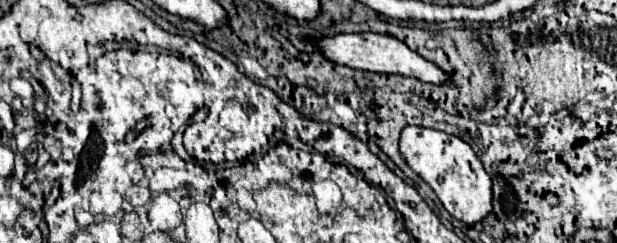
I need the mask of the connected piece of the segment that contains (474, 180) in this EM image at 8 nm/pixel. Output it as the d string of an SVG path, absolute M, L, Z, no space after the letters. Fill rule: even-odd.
M406 126L400 134L400 154L408 166L436 192L438 200L464 224L476 224L492 212L492 180L482 162L458 136L450 136L432 128Z

